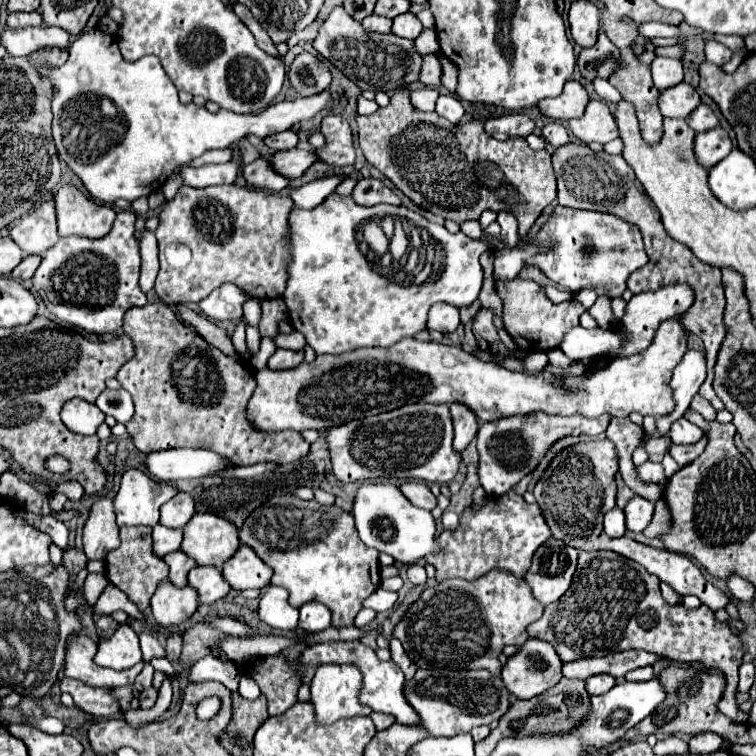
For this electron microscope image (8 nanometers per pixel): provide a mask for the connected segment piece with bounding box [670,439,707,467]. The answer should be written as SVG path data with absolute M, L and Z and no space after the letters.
M699 439L697 443L691 445L676 445L673 444L670 449L670 454L677 463L679 467L685 467L689 465L697 455L701 455L705 451L705 445L707 445L707 439Z

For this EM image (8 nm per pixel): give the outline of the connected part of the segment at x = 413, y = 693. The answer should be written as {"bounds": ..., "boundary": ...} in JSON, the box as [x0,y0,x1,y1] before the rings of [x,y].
{"bounds":[405,669,509,737],"boundary":[[[419,669],[413,679],[405,681],[405,697],[419,713],[423,727],[433,737],[453,737],[469,733],[477,725],[489,725],[509,709],[509,691],[499,675],[491,675],[487,669],[473,671],[435,671]]]}

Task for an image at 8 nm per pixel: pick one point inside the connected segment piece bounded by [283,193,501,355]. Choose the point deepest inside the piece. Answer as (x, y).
(335, 299)

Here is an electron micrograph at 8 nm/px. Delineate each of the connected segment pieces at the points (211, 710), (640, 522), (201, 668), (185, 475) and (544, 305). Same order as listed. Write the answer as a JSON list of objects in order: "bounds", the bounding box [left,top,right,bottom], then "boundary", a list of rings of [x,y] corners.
[{"bounds":[197,697,219,719],"boundary":[[[209,697],[209,699],[203,699],[203,703],[199,703],[199,707],[197,707],[197,715],[199,715],[199,719],[211,719],[213,715],[217,715],[217,711],[219,711],[219,699],[217,697]]]},{"bounds":[623,495,653,533],"boundary":[[[635,495],[623,511],[625,511],[625,517],[627,517],[627,529],[633,531],[633,533],[641,533],[651,523],[653,503]]]},{"bounds":[191,655,239,691],"boundary":[[[207,655],[203,659],[199,659],[193,667],[191,667],[191,681],[219,681],[223,683],[229,691],[237,691],[239,685],[239,671],[231,661],[221,661],[213,655]]]},{"bounds":[143,449,231,481],"boundary":[[[203,449],[153,451],[145,457],[143,463],[147,475],[159,481],[207,477],[231,467],[225,459],[219,459],[219,455],[215,455],[213,451],[203,451]]]},{"bounds":[495,277,585,351],"boundary":[[[495,277],[495,289],[497,295],[503,301],[503,325],[505,331],[513,337],[515,345],[521,351],[549,351],[553,347],[559,347],[559,343],[563,341],[563,335],[579,325],[579,317],[585,313],[585,307],[571,299],[565,301],[561,305],[555,305],[547,299],[545,289],[541,285],[537,285],[535,281],[525,281],[525,279],[497,279]]]}]

